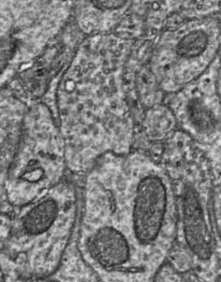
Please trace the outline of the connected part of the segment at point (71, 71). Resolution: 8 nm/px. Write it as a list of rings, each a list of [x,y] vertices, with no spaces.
[[[114,32],[94,33],[85,36],[63,74],[57,88],[57,105],[60,125],[58,129],[64,139],[64,159],[67,173],[86,175],[105,152],[127,155],[132,150],[133,136],[139,128],[130,113],[122,88],[125,62],[131,52],[135,39],[121,37]]]

